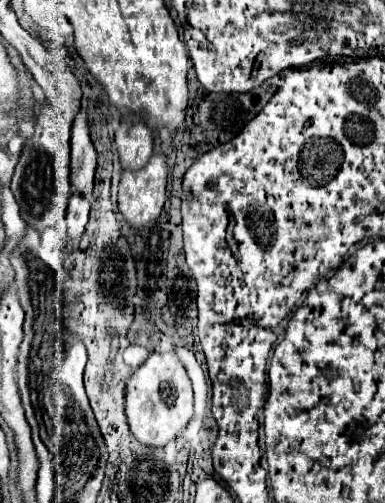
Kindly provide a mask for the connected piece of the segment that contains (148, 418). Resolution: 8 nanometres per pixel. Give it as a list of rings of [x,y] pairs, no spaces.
[[[154,351],[126,383],[126,415],[130,433],[148,447],[166,447],[174,441],[194,415],[194,391],[190,377],[176,353]]]

